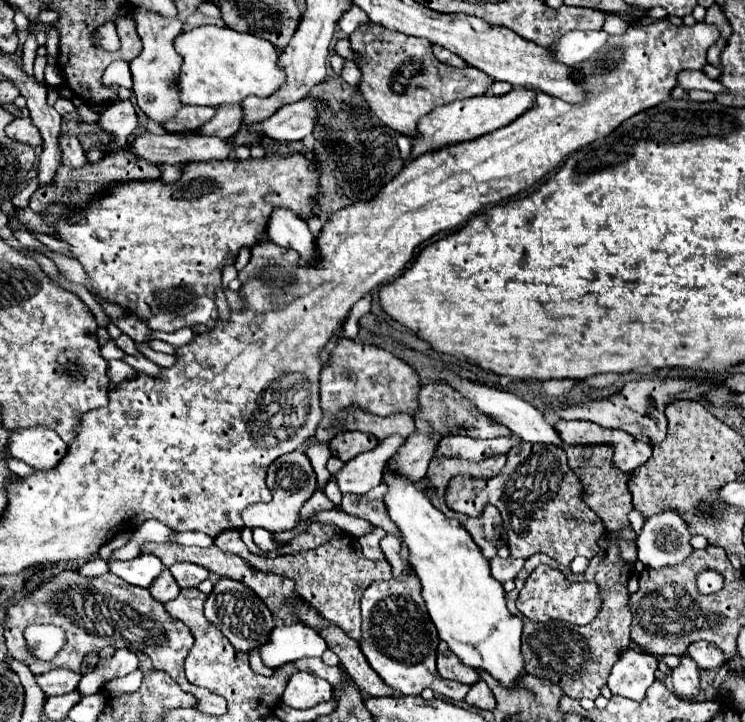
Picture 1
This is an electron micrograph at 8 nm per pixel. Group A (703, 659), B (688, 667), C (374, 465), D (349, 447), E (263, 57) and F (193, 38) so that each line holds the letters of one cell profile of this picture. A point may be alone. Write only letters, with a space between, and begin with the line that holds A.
A
B
C
D
E F

